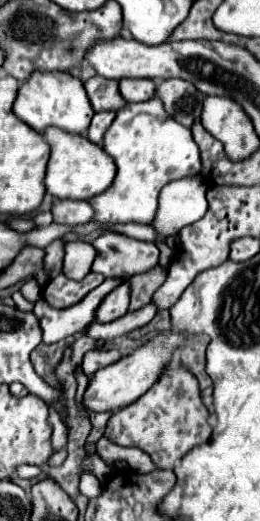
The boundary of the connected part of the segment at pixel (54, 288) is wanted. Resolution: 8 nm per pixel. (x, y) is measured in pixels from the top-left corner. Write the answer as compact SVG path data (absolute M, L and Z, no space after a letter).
M60 273L58 277L48 281L48 285L42 289L42 295L52 307L66 309L66 307L72 307L74 303L82 301L102 281L104 281L104 277L100 273L88 273L82 281L72 281Z

